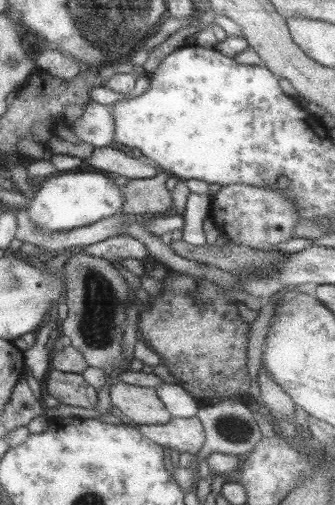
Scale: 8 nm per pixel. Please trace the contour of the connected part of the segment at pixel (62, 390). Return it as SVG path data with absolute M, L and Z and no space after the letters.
M50 368L47 372L43 392L49 399L58 399L68 406L80 406L80 408L95 408L98 404L99 393L89 383L84 381L82 373L62 372Z

